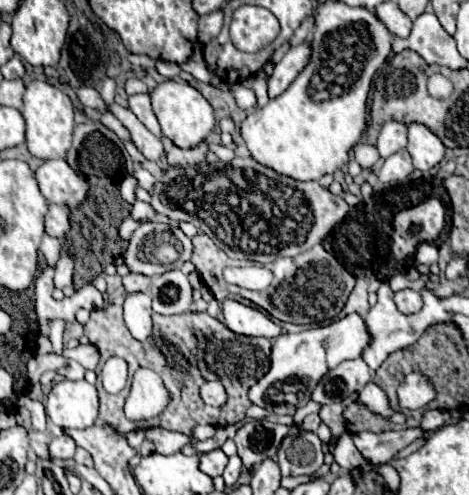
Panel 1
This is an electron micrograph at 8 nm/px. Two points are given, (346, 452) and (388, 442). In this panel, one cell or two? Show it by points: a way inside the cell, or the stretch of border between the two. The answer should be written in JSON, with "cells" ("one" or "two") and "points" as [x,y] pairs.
{"cells":"two","points":[[353,434],[354,445],[358,448],[358,451],[360,451],[361,456],[365,457],[365,460],[367,462]]}

